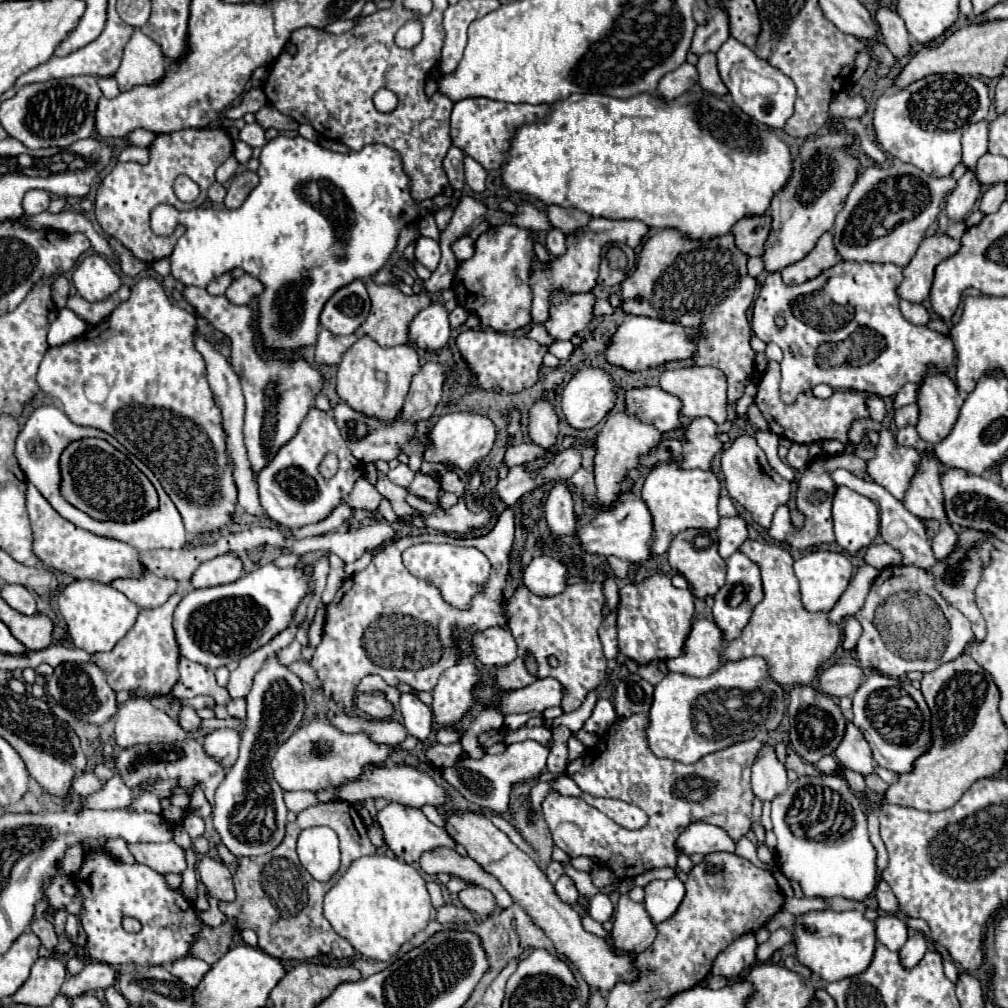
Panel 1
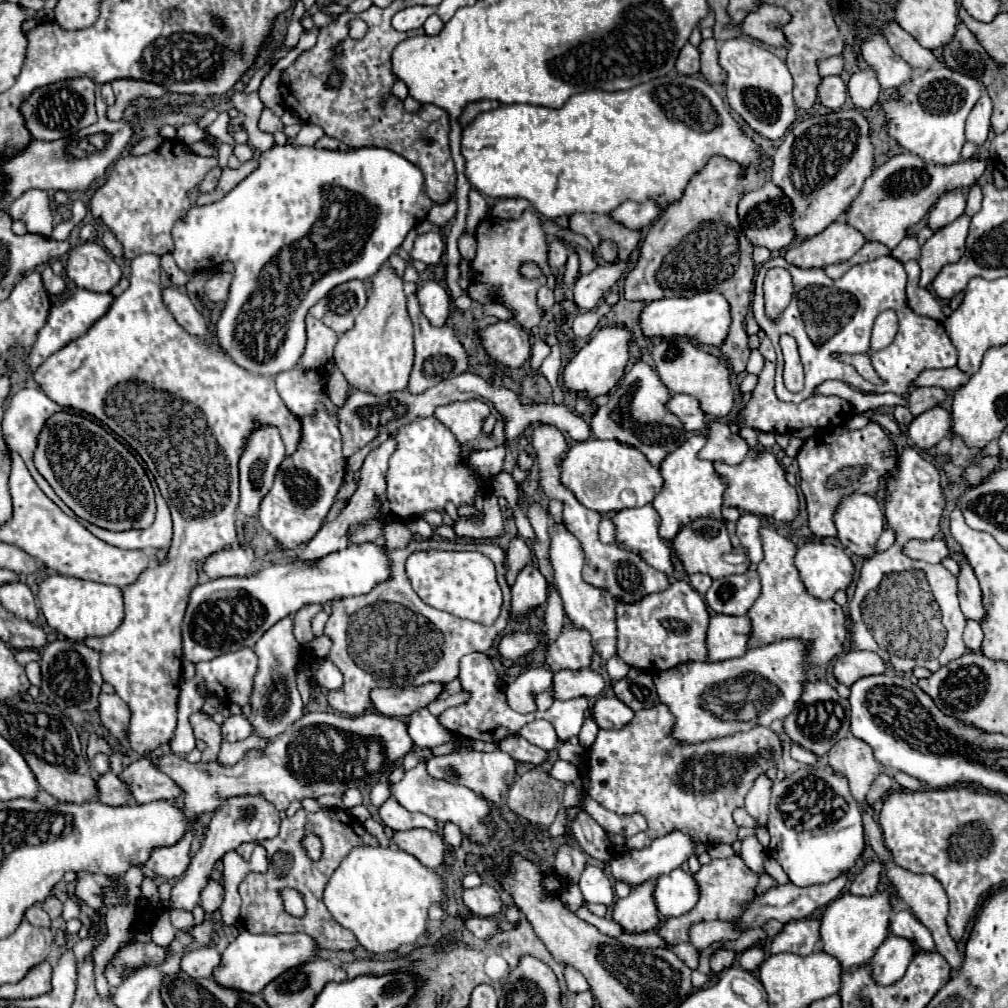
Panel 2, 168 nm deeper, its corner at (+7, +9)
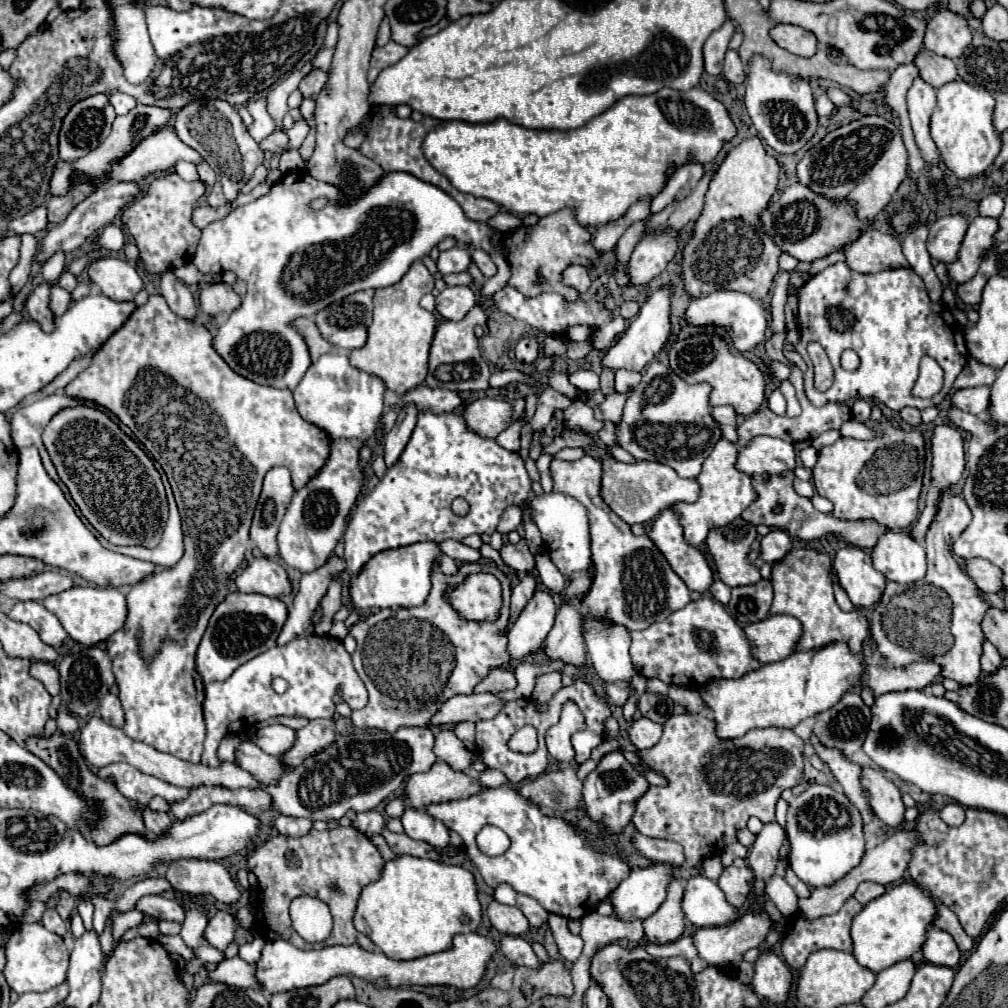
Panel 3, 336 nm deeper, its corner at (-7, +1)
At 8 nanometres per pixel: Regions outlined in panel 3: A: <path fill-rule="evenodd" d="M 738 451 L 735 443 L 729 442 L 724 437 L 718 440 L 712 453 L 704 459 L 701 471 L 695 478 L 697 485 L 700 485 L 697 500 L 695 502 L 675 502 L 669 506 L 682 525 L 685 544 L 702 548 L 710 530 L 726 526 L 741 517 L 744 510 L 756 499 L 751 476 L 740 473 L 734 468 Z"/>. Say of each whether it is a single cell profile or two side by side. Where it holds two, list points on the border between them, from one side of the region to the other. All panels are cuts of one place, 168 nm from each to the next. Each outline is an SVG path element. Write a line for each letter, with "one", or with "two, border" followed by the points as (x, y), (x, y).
A: one

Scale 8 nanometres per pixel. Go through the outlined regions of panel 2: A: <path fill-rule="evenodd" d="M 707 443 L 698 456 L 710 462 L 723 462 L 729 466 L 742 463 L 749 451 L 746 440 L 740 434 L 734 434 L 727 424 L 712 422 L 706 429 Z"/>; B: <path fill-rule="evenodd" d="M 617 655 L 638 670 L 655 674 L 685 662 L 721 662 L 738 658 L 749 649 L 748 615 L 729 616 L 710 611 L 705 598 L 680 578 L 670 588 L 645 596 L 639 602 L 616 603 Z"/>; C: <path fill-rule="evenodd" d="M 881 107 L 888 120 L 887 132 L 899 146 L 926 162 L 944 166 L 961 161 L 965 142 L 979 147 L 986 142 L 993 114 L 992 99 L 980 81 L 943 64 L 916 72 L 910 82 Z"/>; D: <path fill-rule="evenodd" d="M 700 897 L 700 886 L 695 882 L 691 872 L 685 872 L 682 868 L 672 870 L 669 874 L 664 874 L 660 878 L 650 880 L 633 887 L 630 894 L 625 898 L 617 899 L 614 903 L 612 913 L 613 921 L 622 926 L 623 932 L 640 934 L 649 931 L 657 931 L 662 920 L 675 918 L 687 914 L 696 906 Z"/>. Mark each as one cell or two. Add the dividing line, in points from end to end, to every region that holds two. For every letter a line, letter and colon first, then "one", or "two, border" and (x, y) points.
A: one
B: two, border (712, 612), (706, 627), (706, 652), (710, 661)
C: two, border (984, 90), (965, 119), (964, 135), (967, 140)
D: two, border (655, 881), (653, 890), (654, 904), (662, 919)

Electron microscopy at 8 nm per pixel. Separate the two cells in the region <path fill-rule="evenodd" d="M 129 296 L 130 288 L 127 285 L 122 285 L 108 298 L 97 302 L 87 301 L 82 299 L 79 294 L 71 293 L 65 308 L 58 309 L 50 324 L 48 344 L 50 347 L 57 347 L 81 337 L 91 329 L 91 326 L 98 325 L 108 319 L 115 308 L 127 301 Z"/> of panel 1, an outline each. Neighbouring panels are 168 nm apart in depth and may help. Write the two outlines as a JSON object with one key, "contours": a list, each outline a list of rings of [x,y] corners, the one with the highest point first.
{"contours":[[[[122,285],[121,288],[109,295],[108,298],[97,302],[82,299],[79,294],[73,292],[67,300],[66,307],[70,311],[74,311],[81,319],[94,326],[108,319],[109,315],[112,315],[113,311],[115,311],[115,308],[124,301],[127,301],[129,296],[130,288],[127,285]]],[[[65,306],[64,309],[58,309],[55,318],[50,324],[48,332],[48,344],[50,347],[57,347],[81,337],[85,332],[91,329],[87,321],[84,321]]]]}

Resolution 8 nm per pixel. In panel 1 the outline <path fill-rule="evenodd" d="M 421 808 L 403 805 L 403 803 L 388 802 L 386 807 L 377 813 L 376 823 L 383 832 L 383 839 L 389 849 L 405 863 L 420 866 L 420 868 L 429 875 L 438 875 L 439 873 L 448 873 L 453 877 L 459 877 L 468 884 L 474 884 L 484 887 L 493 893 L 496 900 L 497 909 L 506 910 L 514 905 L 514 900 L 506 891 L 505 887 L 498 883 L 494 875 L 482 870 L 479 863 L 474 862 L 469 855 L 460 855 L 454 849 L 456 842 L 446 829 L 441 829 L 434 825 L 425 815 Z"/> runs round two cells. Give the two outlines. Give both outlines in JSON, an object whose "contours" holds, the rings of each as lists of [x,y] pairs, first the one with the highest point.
{"contours":[[[[388,802],[386,807],[378,811],[375,820],[381,832],[383,832],[385,844],[398,859],[411,865],[417,865],[426,851],[433,851],[433,849],[439,847],[447,847],[448,849],[456,847],[455,840],[451,838],[446,829],[434,825],[423,814],[421,808],[406,806],[403,803]]],[[[439,847],[433,851],[426,851],[417,866],[429,875],[448,873],[453,877],[459,877],[468,884],[484,887],[493,893],[497,909],[506,910],[514,905],[514,900],[505,887],[498,883],[494,875],[482,870],[479,863],[474,862],[469,855],[460,855],[455,849]]]]}

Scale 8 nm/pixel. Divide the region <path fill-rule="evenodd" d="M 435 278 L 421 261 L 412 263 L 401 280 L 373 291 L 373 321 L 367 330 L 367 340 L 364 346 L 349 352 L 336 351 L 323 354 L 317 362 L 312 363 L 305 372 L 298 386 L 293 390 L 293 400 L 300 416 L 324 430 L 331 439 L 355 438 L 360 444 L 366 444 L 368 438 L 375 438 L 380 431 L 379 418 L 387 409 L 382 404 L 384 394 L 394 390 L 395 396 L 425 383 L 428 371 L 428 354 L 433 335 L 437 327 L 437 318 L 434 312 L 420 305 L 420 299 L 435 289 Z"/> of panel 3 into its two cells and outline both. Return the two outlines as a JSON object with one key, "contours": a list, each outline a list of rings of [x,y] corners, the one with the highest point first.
{"contours":[[[[417,261],[398,283],[373,291],[373,321],[367,330],[366,343],[347,352],[351,366],[381,378],[387,392],[394,390],[396,397],[425,383],[428,354],[438,322],[432,310],[420,305],[420,299],[432,293],[434,282],[426,265]]],[[[336,351],[323,354],[317,362],[312,363],[298,386],[294,388],[293,400],[300,416],[324,430],[331,439],[355,438],[360,444],[366,444],[370,442],[368,438],[374,439],[377,431],[380,431],[379,418],[387,409],[387,405],[384,407],[382,404],[384,394],[387,395],[387,388],[381,378],[354,368],[350,365],[348,353]]]]}

